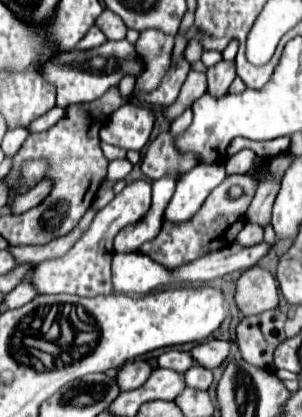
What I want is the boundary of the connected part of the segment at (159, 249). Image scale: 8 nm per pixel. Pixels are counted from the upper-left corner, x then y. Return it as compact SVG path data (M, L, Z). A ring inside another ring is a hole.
M227 175L225 181L217 185L217 189L213 189L213 193L205 199L205 205L201 205L193 221L185 221L185 225L169 225L169 221L163 221L161 233L153 241L141 245L139 253L149 253L149 257L153 257L153 261L157 261L159 265L169 265L169 269L177 269L177 265L185 265L189 261L195 261L197 257L203 257L205 253L211 253L213 249L221 249L221 245L231 245L237 233L247 223L247 209L255 195L255 187L257 183L247 175ZM233 185L243 187L243 195L239 199L229 199L227 195L227 189ZM221 235L225 235L225 243L213 243Z

